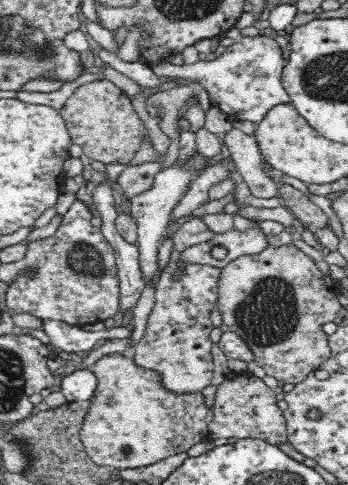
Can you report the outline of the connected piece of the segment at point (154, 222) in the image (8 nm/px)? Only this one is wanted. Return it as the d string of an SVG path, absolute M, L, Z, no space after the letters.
M194 156L193 159L184 166L171 166L167 169L160 170L155 175L153 186L138 195L130 198L131 216L137 223L137 246L139 249L140 269L143 271L145 281L150 281L152 275L158 271L158 245L160 239L166 231L166 225L170 223L171 213L173 208L183 197L190 182L212 159L204 158L204 156Z

